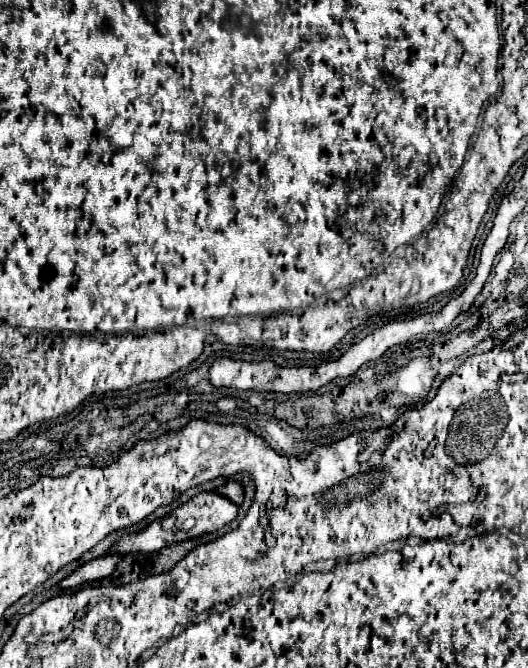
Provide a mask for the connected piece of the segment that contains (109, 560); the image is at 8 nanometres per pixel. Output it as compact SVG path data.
M103 555L99 559L93 559L85 565L81 565L79 569L75 569L63 583L61 587L77 587L81 583L89 583L95 579L103 579L109 577L109 573L113 573L115 565L121 561L121 557L117 555Z

